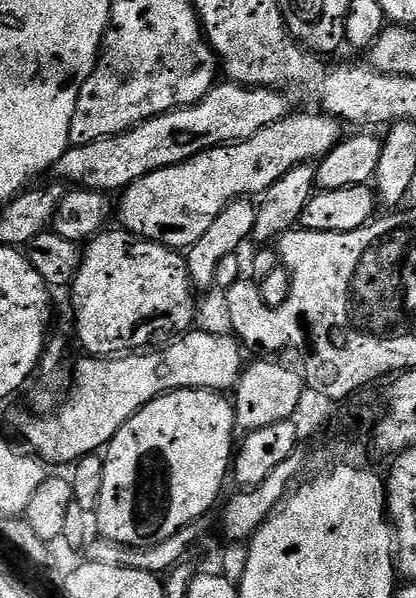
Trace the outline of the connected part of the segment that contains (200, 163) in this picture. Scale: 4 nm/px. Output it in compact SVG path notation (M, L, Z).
M317 110L306 111L310 112L295 111L280 122L272 122L272 126L264 126L260 134L252 134L252 138L241 140L238 144L224 144L216 148L208 148L182 164L156 170L152 174L144 174L144 178L123 188L117 197L116 220L122 223L119 224L121 231L131 232L133 236L138 236L141 240L163 244L166 248L190 249L193 244L200 242L200 237L208 231L208 226L212 226L212 222L220 218L220 214L233 200L254 198L267 192L272 182L280 182L280 178L284 178L288 170L292 170L298 164L310 164L321 160L338 145L339 140L343 139L343 125L334 117Z

